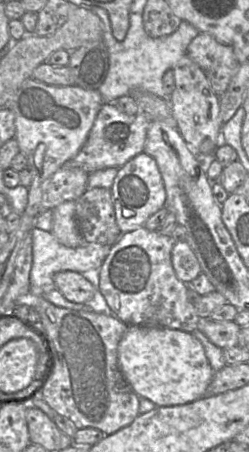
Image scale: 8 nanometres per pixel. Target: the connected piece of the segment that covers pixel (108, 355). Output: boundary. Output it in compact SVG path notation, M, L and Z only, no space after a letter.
M32 290L21 302L27 303L39 314L42 328L36 327L36 330L44 339L50 355L49 369L38 391L41 398L57 413L70 419L77 429L96 428L110 435L131 424L140 414L140 397L124 378L118 362L118 345L128 326L120 319L103 313L55 306L45 300L43 294Z

